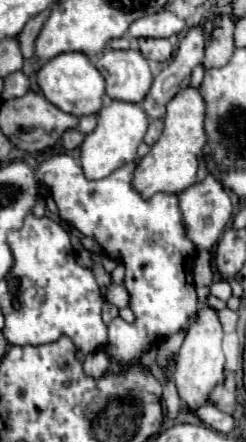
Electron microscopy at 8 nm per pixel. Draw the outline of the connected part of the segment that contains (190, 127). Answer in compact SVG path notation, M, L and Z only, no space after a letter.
M184 89L168 103L168 113L164 117L162 137L150 147L148 155L136 161L136 171L132 175L132 187L148 201L158 191L164 193L182 193L190 185L200 181L200 155L206 143L204 135L204 101L198 89Z

